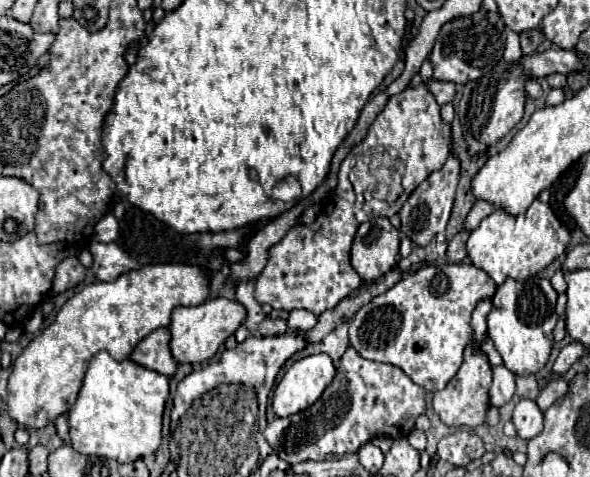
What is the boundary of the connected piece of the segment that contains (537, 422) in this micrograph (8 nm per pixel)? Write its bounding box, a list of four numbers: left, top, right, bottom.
[513,400,543,440]

